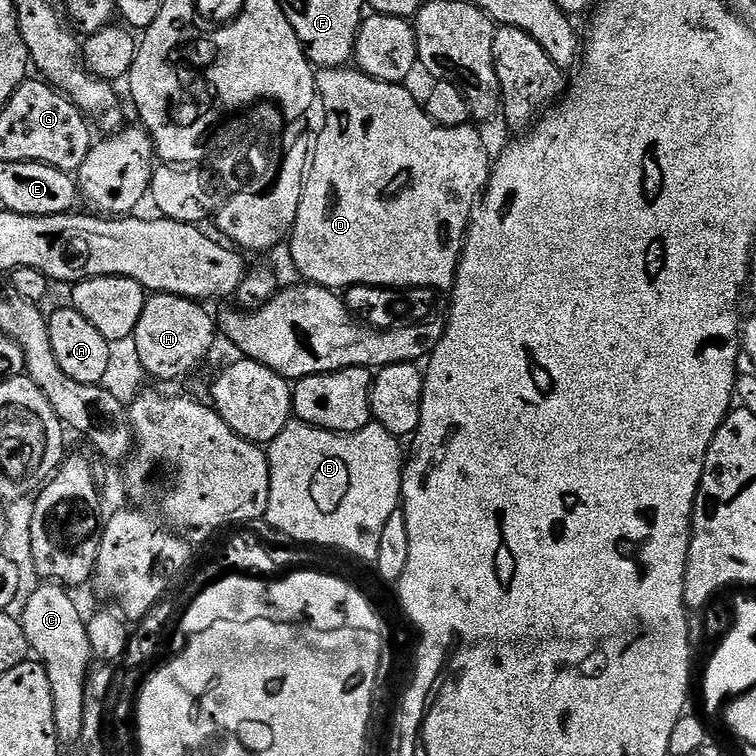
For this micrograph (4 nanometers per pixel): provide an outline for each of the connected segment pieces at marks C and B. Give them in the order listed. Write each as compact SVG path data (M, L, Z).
M44 582L34 590L25 610L18 617L26 630L31 655L44 665L46 678L50 678L50 690L54 698L54 730L61 745L81 743L84 740L84 711L86 710L86 678L94 664L90 638L87 637L86 616L80 613L78 605L72 601L73 593L67 587Z
M289 422L274 438L272 443L267 445L268 465L270 466L270 502L268 503L268 515L266 524L269 528L275 528L281 532L285 538L290 540L299 540L301 544L310 544L319 546L325 550L332 548L341 548L344 552L349 552L352 556L357 556L360 560L375 562L378 558L378 542L382 539L382 530L386 526L386 521L390 519L390 514L394 514L402 504L400 491L404 481L404 466L406 463L406 452L400 449L401 441L390 430L383 428L381 424L375 422L366 425L362 430L357 432L327 432L321 428L315 428L309 424L299 422Z

